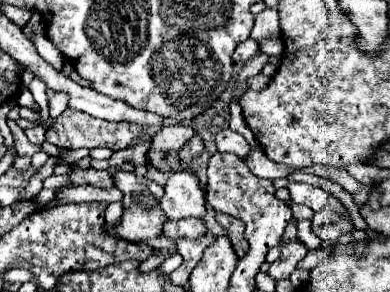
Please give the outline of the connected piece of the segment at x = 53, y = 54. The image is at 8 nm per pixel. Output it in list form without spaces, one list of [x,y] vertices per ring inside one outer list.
[[[36,35],[36,37],[34,37],[34,45],[36,45],[38,53],[40,53],[52,67],[56,67],[58,71],[62,71],[64,57],[62,57],[62,53],[52,45],[52,41],[50,41],[48,37],[44,37],[44,35]]]

